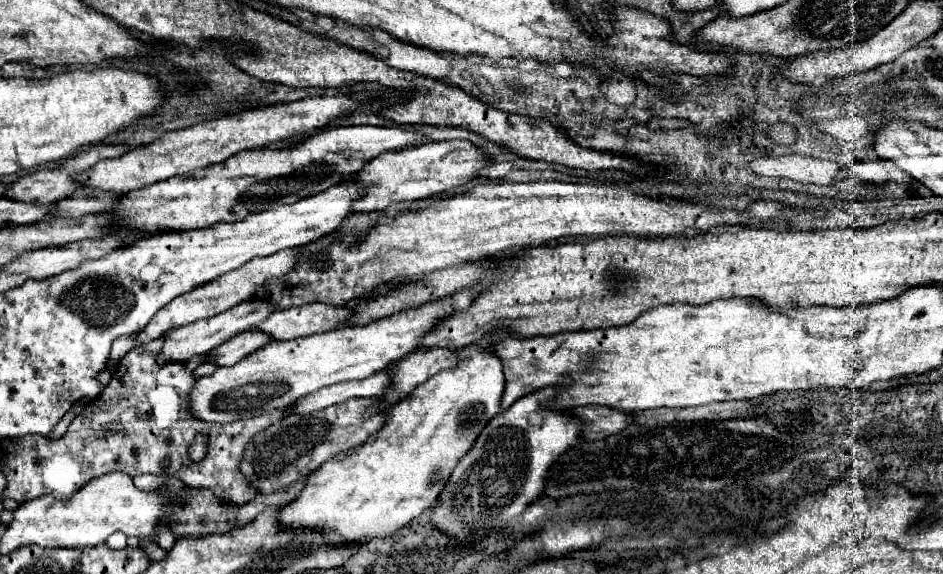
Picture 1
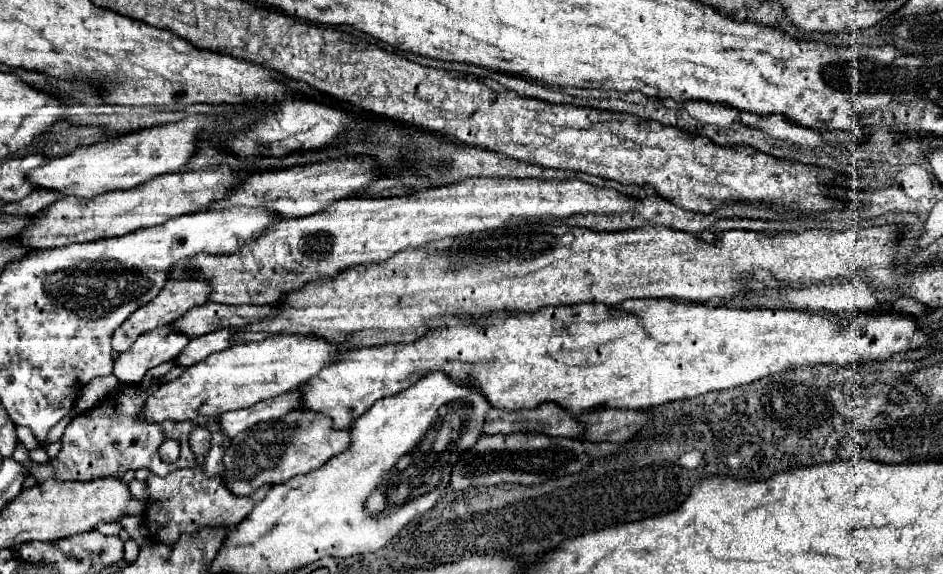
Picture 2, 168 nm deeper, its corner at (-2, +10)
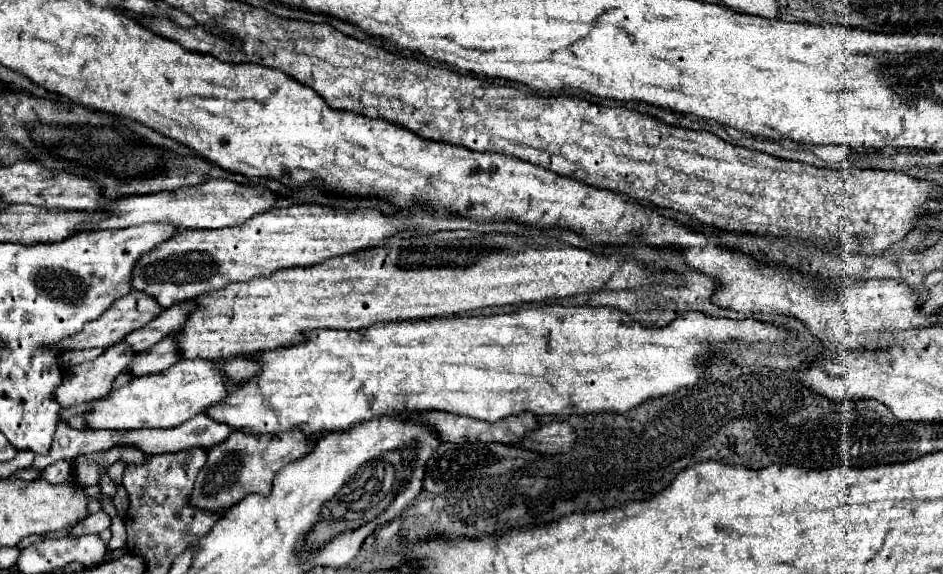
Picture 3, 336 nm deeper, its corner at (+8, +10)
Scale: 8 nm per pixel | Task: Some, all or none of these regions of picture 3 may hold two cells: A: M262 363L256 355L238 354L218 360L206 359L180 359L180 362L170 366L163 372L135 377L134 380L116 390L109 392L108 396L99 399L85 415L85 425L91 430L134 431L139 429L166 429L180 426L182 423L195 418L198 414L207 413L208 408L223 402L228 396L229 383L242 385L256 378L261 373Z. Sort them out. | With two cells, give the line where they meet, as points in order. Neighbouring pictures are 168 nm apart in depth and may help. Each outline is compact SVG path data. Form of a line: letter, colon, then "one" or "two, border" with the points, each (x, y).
A: one

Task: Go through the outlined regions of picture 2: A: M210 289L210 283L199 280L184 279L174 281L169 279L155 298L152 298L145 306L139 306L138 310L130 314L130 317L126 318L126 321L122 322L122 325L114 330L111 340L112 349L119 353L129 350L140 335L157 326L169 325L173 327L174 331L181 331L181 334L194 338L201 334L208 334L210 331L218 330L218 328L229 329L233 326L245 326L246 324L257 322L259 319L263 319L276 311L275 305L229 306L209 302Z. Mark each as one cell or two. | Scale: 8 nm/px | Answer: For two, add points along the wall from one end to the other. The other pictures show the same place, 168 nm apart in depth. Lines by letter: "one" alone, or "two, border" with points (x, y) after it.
A: two, border (208, 302), (196, 305), (168, 324)

